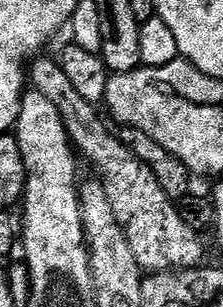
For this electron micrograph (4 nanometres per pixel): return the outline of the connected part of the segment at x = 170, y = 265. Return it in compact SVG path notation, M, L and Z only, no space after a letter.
M47 54L32 59L29 84L57 106L76 153L99 171L96 173L103 181L105 194L109 194L109 206L113 206L113 214L117 214L117 222L123 227L125 238L129 238L129 246L133 246L133 255L144 273L178 272L200 267L204 263L200 233L185 226L185 218L181 218L176 201L170 200L165 190L161 190L161 182L153 178L153 170L149 170L133 150L126 148L114 131L107 129L104 113L81 98L81 93L69 83L65 70L61 70L58 59L51 57L50 60Z

